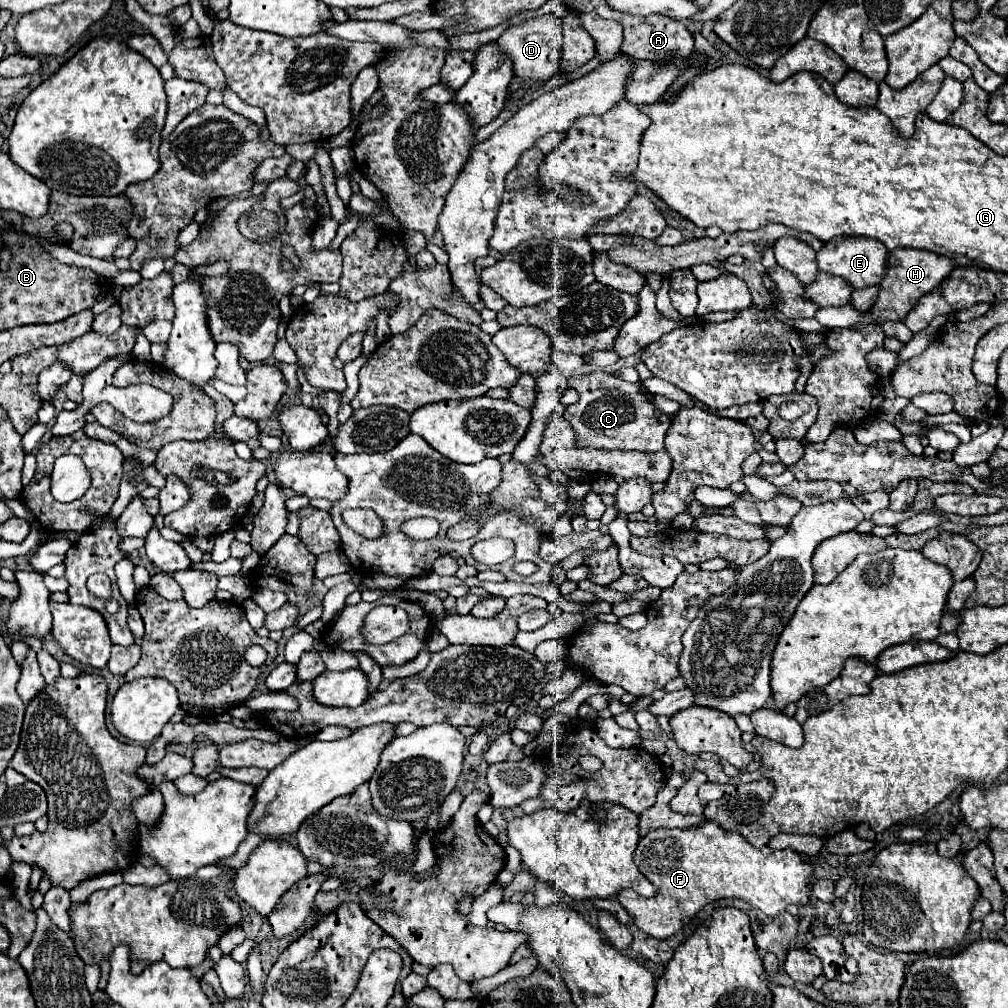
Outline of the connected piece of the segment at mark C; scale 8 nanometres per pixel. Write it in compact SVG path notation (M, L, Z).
M595 369L585 375L571 375L569 387L579 393L579 401L565 407L565 419L579 437L579 445L621 449L621 451L661 451L671 417L655 409L649 391L637 383L625 383L615 375Z

